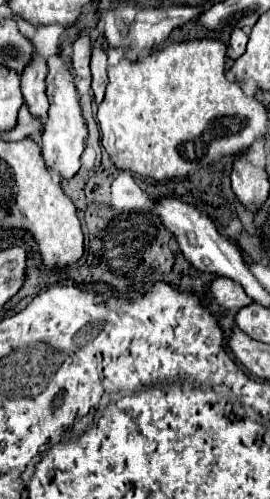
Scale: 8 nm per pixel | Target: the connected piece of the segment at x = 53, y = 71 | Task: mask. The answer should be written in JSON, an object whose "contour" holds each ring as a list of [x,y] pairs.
{"contour":[[[56,53],[54,57],[48,57],[48,77],[46,77],[46,87],[48,87],[48,99],[50,99],[50,111],[48,119],[44,121],[44,133],[42,133],[42,155],[62,179],[72,179],[78,169],[80,169],[80,157],[84,153],[84,141],[88,137],[86,121],[82,117],[82,107],[80,107],[80,97],[76,91],[74,75],[70,73],[68,61],[62,57],[62,53]]]}

